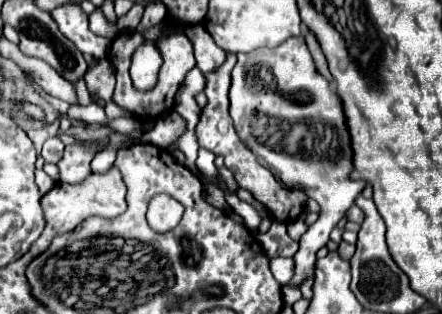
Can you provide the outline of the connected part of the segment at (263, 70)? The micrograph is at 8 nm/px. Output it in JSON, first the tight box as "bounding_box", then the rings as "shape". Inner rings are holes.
{"bounding_box":[229,35,365,287],"shape":[[[299,35],[287,39],[275,49],[259,47],[251,53],[239,53],[231,71],[229,103],[237,135],[247,145],[247,149],[255,153],[259,163],[267,167],[283,187],[303,189],[321,205],[321,217],[301,237],[299,251],[293,257],[295,277],[287,285],[301,287],[305,279],[315,275],[317,251],[327,245],[331,229],[341,221],[345,211],[353,205],[353,199],[365,187],[365,181],[353,181],[349,177],[353,171],[351,141],[339,97],[331,89],[329,81],[317,73],[313,57],[305,45],[305,37]],[[315,119],[337,131],[337,147],[333,147],[331,153],[319,155],[315,149],[317,145],[307,145],[307,149],[303,149],[301,139],[295,139],[289,133],[293,127]]]}

